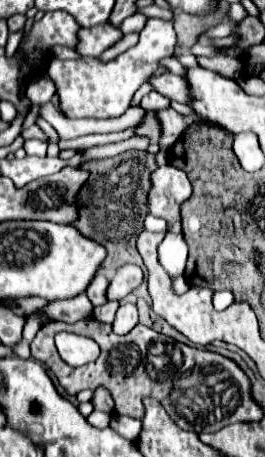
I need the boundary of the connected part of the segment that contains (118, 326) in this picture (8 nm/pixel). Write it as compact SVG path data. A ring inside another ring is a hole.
M121 304L117 310L117 316L115 316L115 322L113 322L113 332L117 332L119 336L125 336L137 324L139 324L137 306L135 304Z

